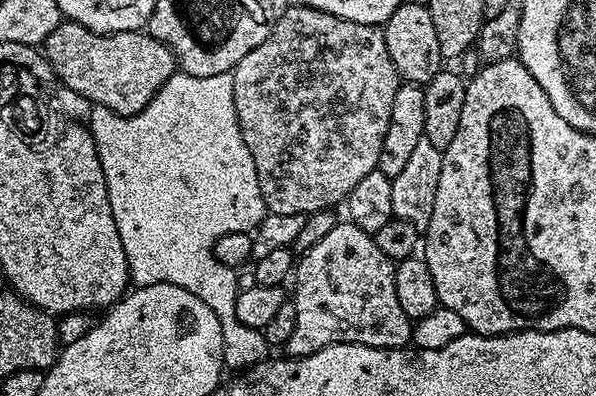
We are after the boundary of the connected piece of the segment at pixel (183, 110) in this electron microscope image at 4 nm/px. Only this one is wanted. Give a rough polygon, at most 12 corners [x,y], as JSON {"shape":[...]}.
{"shape":[[233,73],[88,129],[135,287],[176,284],[267,361],[214,242],[268,211]]}

